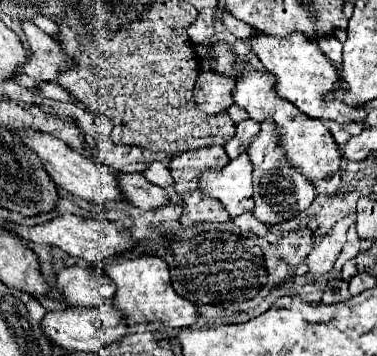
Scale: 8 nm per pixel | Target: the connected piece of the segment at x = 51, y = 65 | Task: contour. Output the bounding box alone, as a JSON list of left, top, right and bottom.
[21,23,73,83]

